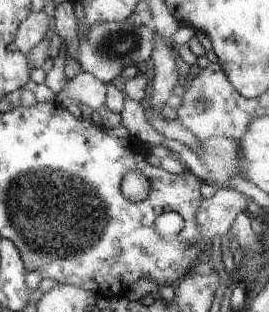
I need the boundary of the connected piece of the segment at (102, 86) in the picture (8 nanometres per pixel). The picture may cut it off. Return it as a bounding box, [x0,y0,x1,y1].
[58,71,107,112]

